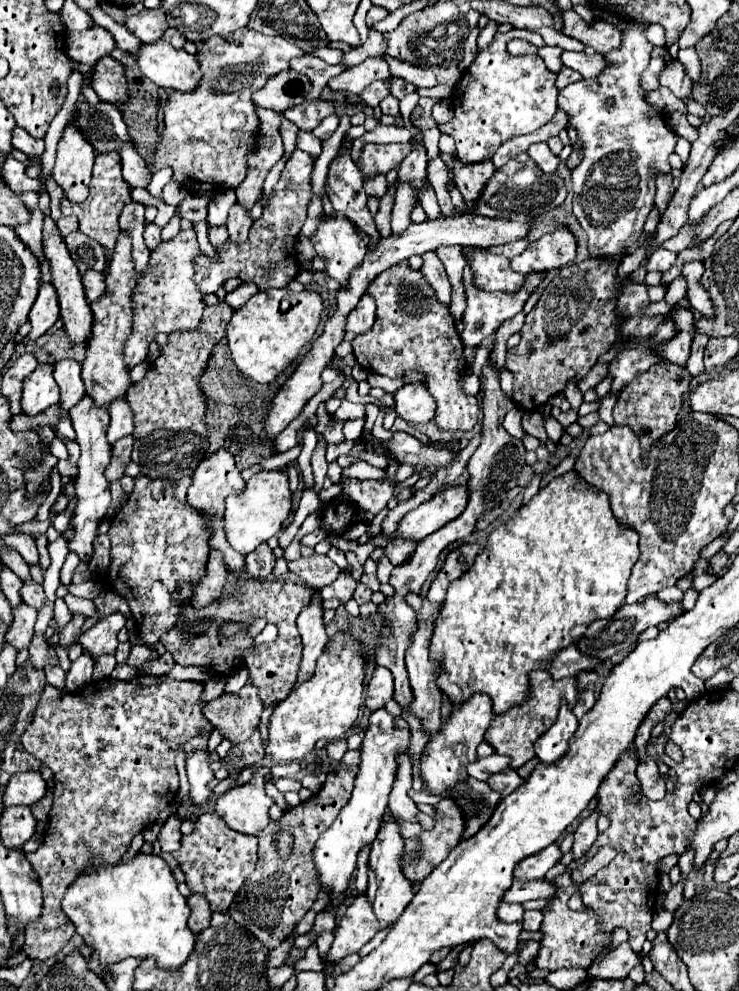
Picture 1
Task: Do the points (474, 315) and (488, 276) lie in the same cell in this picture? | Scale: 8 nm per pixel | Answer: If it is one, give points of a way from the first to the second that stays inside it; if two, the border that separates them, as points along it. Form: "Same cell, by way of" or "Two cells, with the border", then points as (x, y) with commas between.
Two cells, with the border (467, 260), (470, 261), (470, 269), (472, 269), (474, 274), (474, 283), (486, 291), (517, 293), (525, 286), (527, 275)

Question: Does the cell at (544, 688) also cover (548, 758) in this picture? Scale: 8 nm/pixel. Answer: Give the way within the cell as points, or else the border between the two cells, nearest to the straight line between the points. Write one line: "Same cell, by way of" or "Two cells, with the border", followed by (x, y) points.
Two cells, with the border (536, 756), (534, 745), (554, 724), (561, 709), (561, 704), (567, 703), (567, 706), (573, 711)

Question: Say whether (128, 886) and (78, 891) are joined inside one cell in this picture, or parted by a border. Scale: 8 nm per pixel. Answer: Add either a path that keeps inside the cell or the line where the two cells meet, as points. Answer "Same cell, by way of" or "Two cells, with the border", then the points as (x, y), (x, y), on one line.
Same cell, by way of (102, 887)

